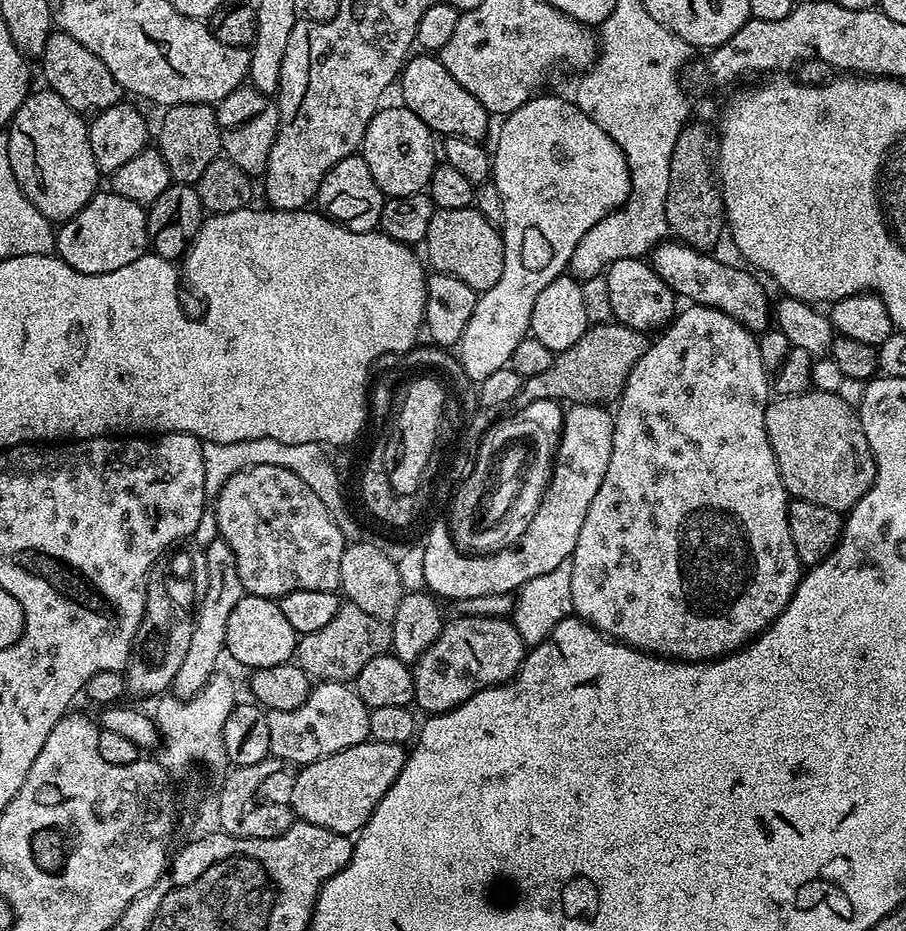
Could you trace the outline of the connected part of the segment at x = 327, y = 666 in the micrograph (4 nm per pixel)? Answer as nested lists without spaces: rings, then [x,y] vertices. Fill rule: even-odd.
[[[344,602],[329,624],[297,639],[294,660],[313,681],[329,680],[346,684],[362,674],[362,666],[366,666],[366,662],[385,655],[391,646],[392,625],[389,621],[373,618],[359,606]]]

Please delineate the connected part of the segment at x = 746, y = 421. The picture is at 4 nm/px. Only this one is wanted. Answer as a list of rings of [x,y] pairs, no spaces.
[[[692,304],[692,305],[691,305],[691,306],[688,306],[688,309],[686,309],[686,310],[685,310],[685,312],[684,312],[684,313],[683,313],[683,312],[684,312],[684,309],[683,309],[683,311],[681,311],[681,312],[680,312],[680,313],[679,313],[679,315],[677,315],[677,316],[676,316],[676,317],[675,317],[675,319],[673,319],[673,320],[672,320],[672,321],[671,321],[671,323],[669,323],[669,324],[668,324],[668,325],[667,325],[667,327],[665,327],[665,328],[664,328],[664,329],[663,329],[663,331],[661,331],[661,332],[660,332],[660,333],[659,333],[659,335],[657,335],[657,336],[660,336],[660,335],[661,335],[661,336],[660,336],[660,337],[658,337],[658,338],[657,338],[657,340],[655,340],[655,339],[653,339],[653,340],[652,340],[652,341],[651,341],[651,343],[649,343],[649,345],[648,345],[648,349],[647,349],[647,350],[645,350],[645,352],[644,352],[644,353],[643,353],[643,354],[642,354],[642,358],[638,358],[638,362],[634,362],[634,370],[630,370],[630,374],[629,374],[629,375],[628,375],[628,377],[627,377],[627,378],[626,378],[626,386],[625,386],[625,387],[624,387],[624,389],[623,389],[623,390],[622,390],[622,394],[621,394],[621,395],[620,395],[620,398],[619,398],[619,401],[618,401],[618,403],[617,403],[617,404],[616,404],[616,405],[615,405],[615,408],[614,408],[614,419],[615,419],[615,421],[616,421],[616,429],[615,429],[615,430],[614,430],[614,442],[613,442],[613,443],[612,443],[612,449],[611,449],[611,450],[610,450],[610,466],[606,466],[606,478],[602,478],[602,486],[598,486],[598,494],[594,494],[594,498],[593,498],[593,499],[592,499],[592,501],[590,501],[590,510],[586,510],[586,519],[585,519],[585,520],[584,520],[584,521],[582,521],[582,530],[578,530],[578,546],[574,546],[574,550],[573,550],[573,551],[572,551],[572,559],[571,559],[571,561],[572,561],[572,569],[571,569],[571,570],[570,570],[570,575],[571,575],[571,585],[570,585],[570,592],[571,592],[571,594],[572,594],[572,610],[573,610],[573,613],[575,613],[575,615],[577,615],[577,616],[579,616],[579,617],[580,617],[580,619],[581,619],[581,620],[585,620],[585,622],[587,622],[587,623],[588,623],[588,624],[593,624],[593,626],[595,626],[595,627],[596,627],[596,629],[597,629],[597,630],[599,630],[599,631],[600,631],[600,632],[603,632],[603,633],[604,633],[604,635],[605,635],[605,636],[607,636],[607,637],[609,637],[609,638],[611,638],[611,639],[614,639],[614,640],[618,640],[618,641],[620,641],[620,643],[622,643],[622,644],[629,644],[629,645],[630,645],[630,647],[631,647],[631,648],[636,648],[636,649],[638,649],[638,651],[640,651],[640,652],[650,652],[650,653],[653,653],[653,654],[655,654],[655,655],[657,655],[657,656],[667,656],[667,657],[669,657],[669,658],[671,658],[671,659],[673,659],[673,660],[687,660],[687,661],[689,661],[689,662],[699,662],[699,661],[701,661],[701,660],[719,660],[719,659],[720,659],[720,657],[722,657],[722,656],[728,656],[728,655],[730,655],[730,653],[732,653],[732,652],[736,652],[736,651],[737,651],[737,650],[738,650],[738,649],[739,649],[739,648],[743,648],[743,647],[745,647],[745,646],[747,646],[747,645],[749,645],[749,644],[751,644],[751,643],[752,643],[752,641],[753,641],[753,640],[755,640],[755,639],[756,639],[756,637],[757,637],[757,636],[759,636],[759,635],[760,635],[760,633],[762,633],[762,632],[764,632],[764,631],[766,631],[766,630],[767,630],[767,629],[768,629],[768,627],[770,627],[770,625],[772,625],[772,623],[773,623],[773,622],[774,622],[774,621],[776,621],[776,619],[777,619],[777,618],[778,618],[778,614],[782,614],[782,610],[786,610],[786,606],[787,606],[787,605],[788,605],[788,603],[789,603],[789,602],[790,602],[790,598],[791,598],[791,597],[792,597],[792,595],[793,595],[793,594],[794,594],[794,590],[795,590],[795,589],[796,589],[796,587],[797,587],[797,586],[798,586],[798,582],[799,582],[799,581],[800,581],[800,577],[801,577],[801,575],[802,575],[802,565],[801,565],[801,562],[800,562],[800,559],[799,559],[799,558],[798,558],[798,550],[794,550],[794,538],[790,538],[790,526],[789,526],[789,525],[788,525],[788,506],[789,506],[789,503],[790,503],[790,497],[789,497],[789,494],[788,494],[788,491],[787,491],[787,490],[786,490],[786,486],[785,486],[785,485],[784,485],[784,483],[783,483],[783,482],[782,482],[782,474],[778,474],[778,462],[777,462],[777,461],[776,461],[776,459],[775,459],[775,458],[774,458],[774,450],[773,450],[773,449],[772,449],[772,447],[771,447],[771,446],[770,446],[770,438],[769,438],[769,437],[768,437],[768,435],[767,435],[767,434],[766,434],[766,410],[767,410],[767,409],[768,409],[768,406],[769,406],[769,403],[770,403],[770,372],[769,372],[769,369],[767,369],[767,368],[765,368],[765,367],[764,367],[764,363],[763,363],[763,362],[762,362],[762,350],[761,350],[761,349],[760,349],[760,342],[759,342],[759,339],[757,339],[757,337],[756,337],[756,336],[755,336],[755,335],[754,335],[754,334],[753,334],[753,332],[751,332],[751,330],[749,330],[749,328],[747,328],[747,327],[746,327],[746,326],[742,326],[742,325],[741,325],[741,324],[739,324],[739,323],[738,323],[738,322],[734,322],[734,318],[730,318],[730,314],[722,314],[722,310],[718,310],[718,309],[717,309],[717,308],[707,308],[707,307],[706,307],[706,306],[702,306],[702,305],[701,305],[701,304]]]

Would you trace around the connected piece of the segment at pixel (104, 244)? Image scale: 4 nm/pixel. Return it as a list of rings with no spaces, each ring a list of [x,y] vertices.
[[[111,190],[97,191],[90,202],[78,210],[78,214],[55,229],[55,234],[55,255],[82,274],[106,274],[110,270],[130,266],[130,262],[145,255],[150,248],[145,205],[130,202],[130,198],[122,198],[122,194]]]

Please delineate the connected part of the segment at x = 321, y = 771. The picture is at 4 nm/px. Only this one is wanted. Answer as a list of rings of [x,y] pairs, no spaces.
[[[366,739],[358,746],[350,746],[346,750],[338,750],[338,754],[330,754],[313,764],[305,764],[300,772],[291,777],[291,785],[288,789],[288,801],[291,804],[292,814],[296,820],[305,820],[314,826],[326,826],[326,830],[334,830],[338,834],[351,837],[359,833],[366,826],[370,814],[382,802],[386,790],[394,786],[398,774],[402,770],[406,759],[406,748],[403,744],[394,742],[378,742],[374,739]]]

